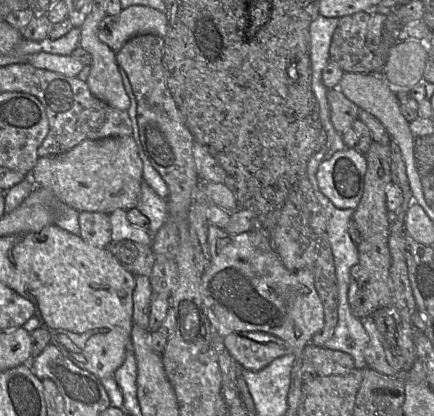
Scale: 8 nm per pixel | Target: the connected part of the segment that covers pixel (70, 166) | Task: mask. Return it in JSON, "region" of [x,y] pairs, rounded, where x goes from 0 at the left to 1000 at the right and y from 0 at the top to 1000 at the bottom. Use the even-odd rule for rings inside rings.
{"region":[[[263,327],[194,337],[164,361],[90,377],[67,418],[92,452],[115,457],[127,476],[180,510],[256,514],[270,502],[316,502],[323,478],[329,394],[304,327]]]}

